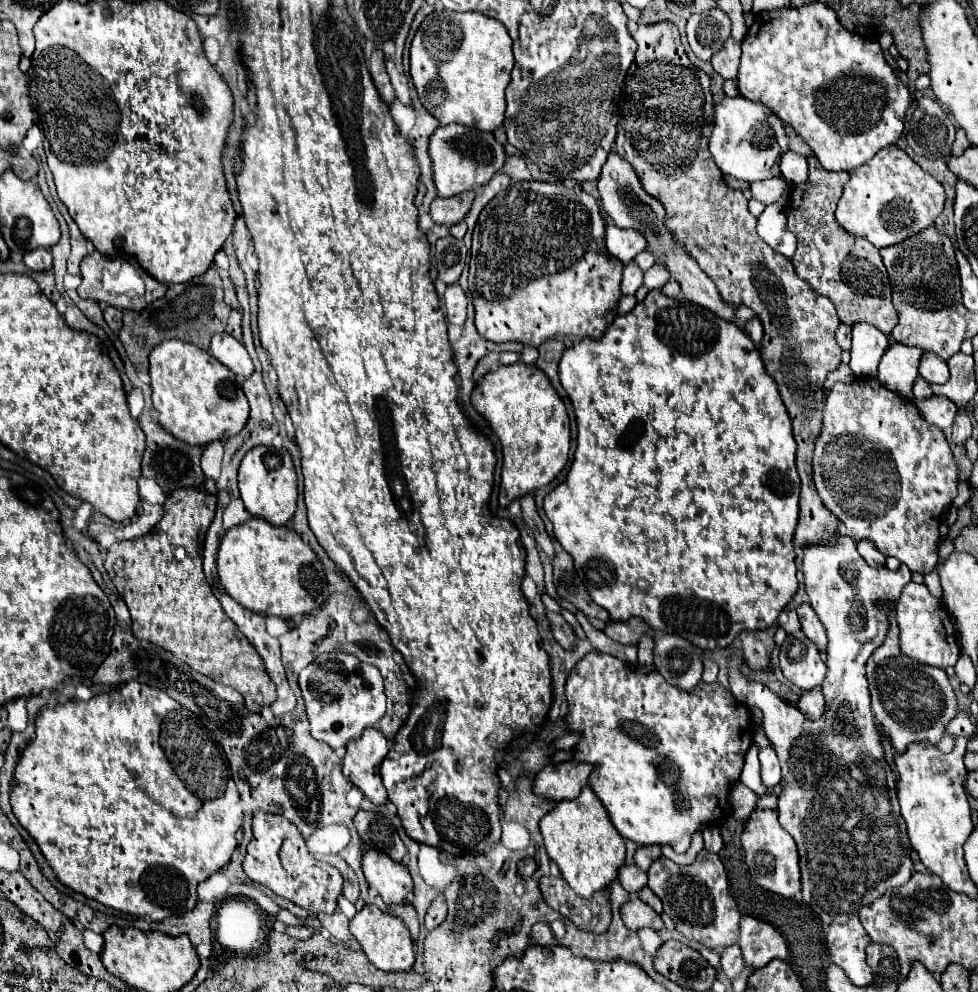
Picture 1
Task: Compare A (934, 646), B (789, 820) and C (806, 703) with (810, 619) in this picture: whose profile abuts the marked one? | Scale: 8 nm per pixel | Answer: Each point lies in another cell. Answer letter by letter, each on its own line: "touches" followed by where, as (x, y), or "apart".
A: apart
B: touches (821, 621)
C: apart

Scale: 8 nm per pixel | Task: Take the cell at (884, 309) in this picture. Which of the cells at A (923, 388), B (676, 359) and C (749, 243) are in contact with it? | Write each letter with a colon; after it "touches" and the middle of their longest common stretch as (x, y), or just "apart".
A: apart
B: apart
C: touches (816, 291)

